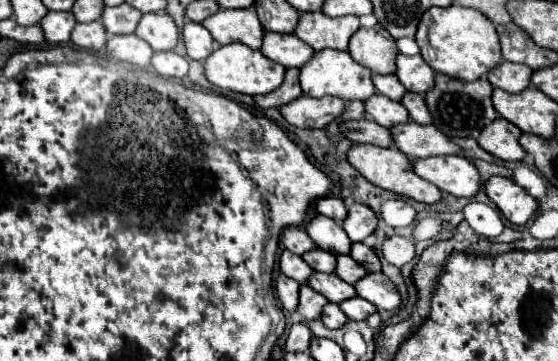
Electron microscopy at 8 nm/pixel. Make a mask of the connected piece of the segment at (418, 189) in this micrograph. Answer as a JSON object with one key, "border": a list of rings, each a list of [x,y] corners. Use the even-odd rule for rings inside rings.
{"border":[[[359,143],[359,145],[353,145],[353,149],[349,149],[347,159],[357,171],[361,171],[361,175],[365,179],[369,179],[373,185],[377,185],[381,189],[387,189],[387,191],[393,191],[397,195],[403,195],[403,197],[409,197],[415,201],[423,201],[423,203],[437,203],[441,199],[441,191],[437,189],[437,185],[421,179],[413,171],[413,161],[397,147],[385,149],[385,147],[377,147],[377,145]]]}

